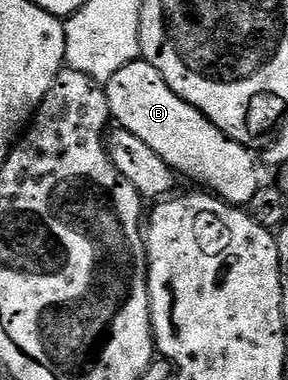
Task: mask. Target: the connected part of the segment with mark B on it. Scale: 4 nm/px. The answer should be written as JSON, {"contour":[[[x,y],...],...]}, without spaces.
{"contour":[[[143,59],[135,60],[117,71],[105,83],[105,90],[112,120],[142,139],[176,174],[185,175],[229,205],[250,206],[263,185],[252,150],[235,143],[196,107],[179,99],[155,67]]]}

